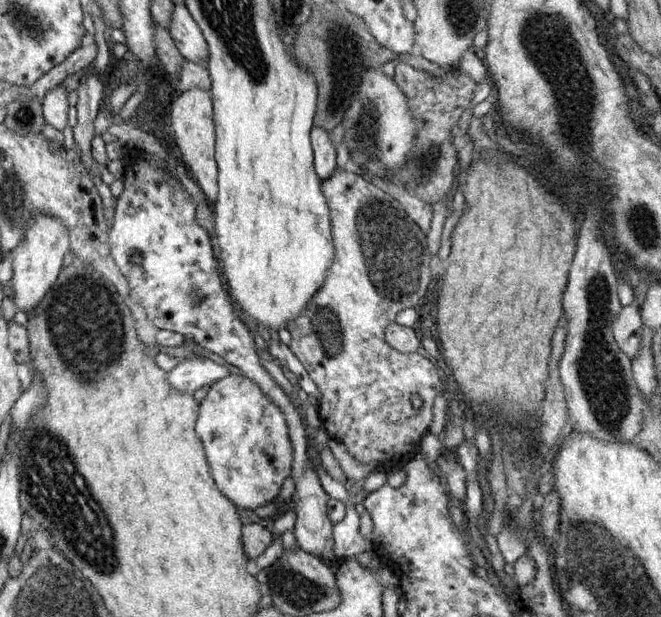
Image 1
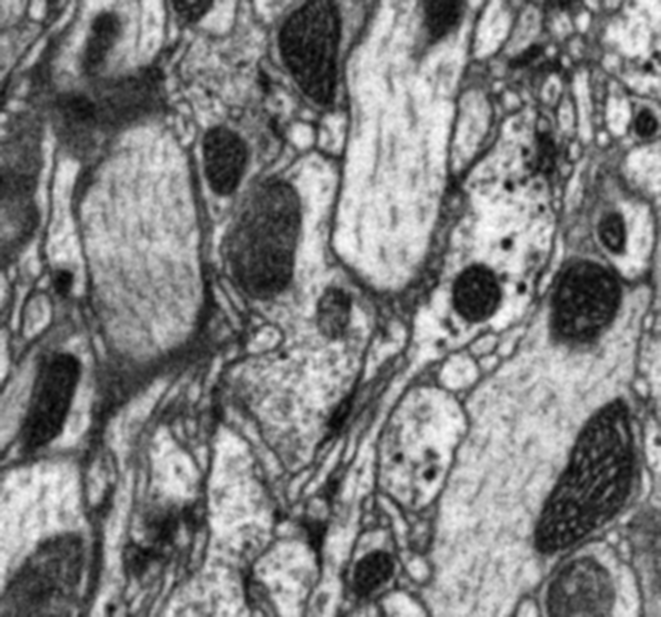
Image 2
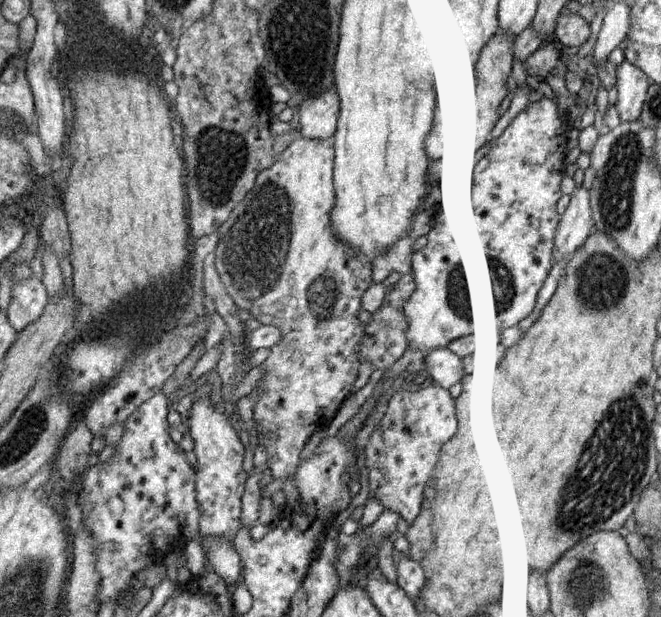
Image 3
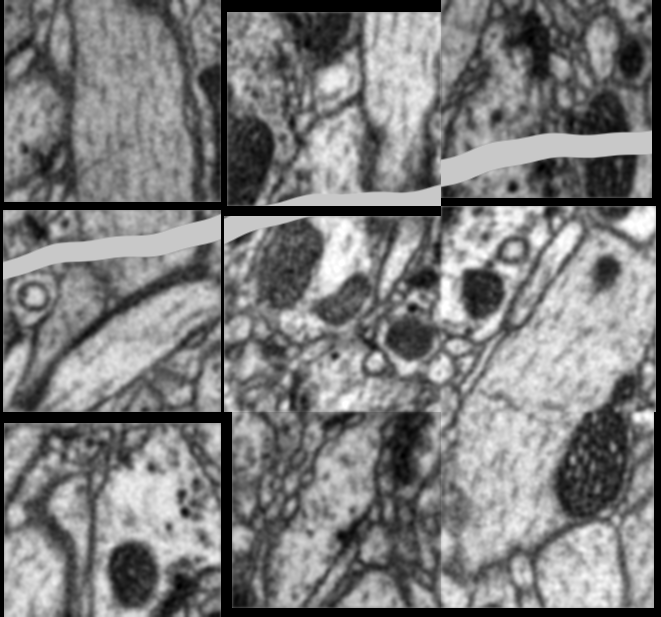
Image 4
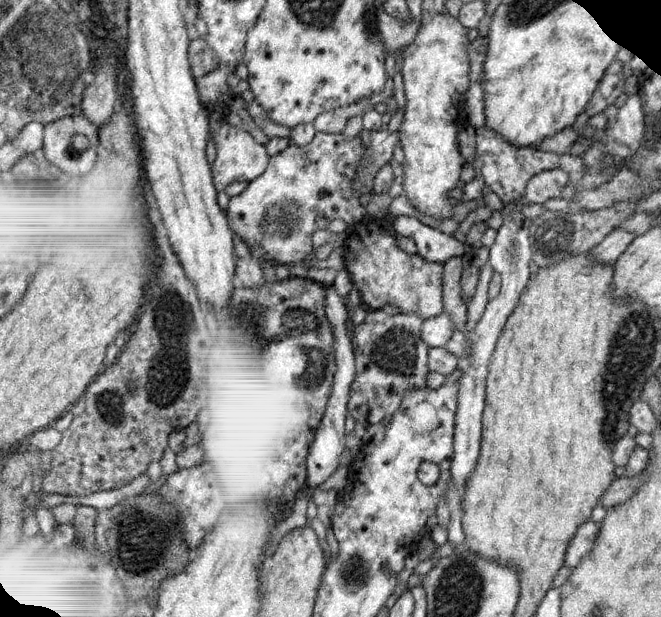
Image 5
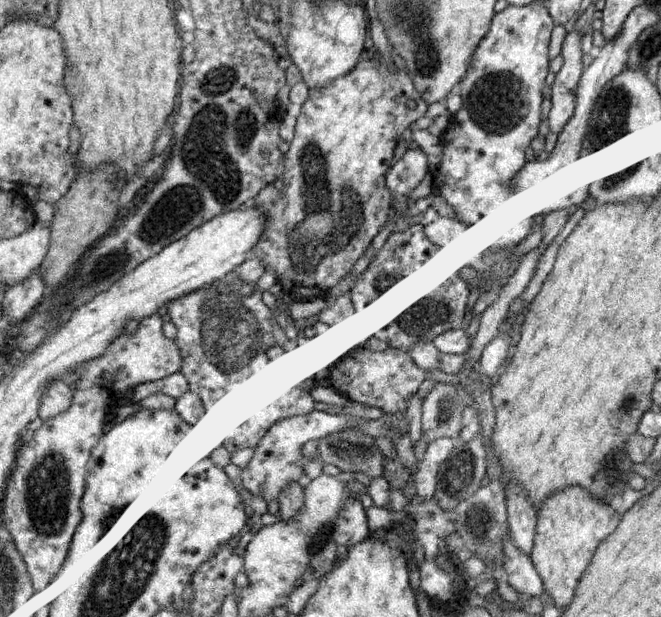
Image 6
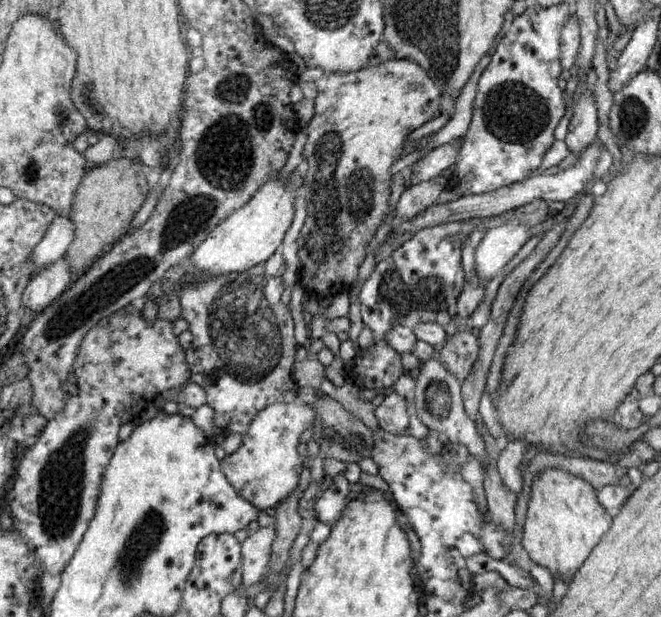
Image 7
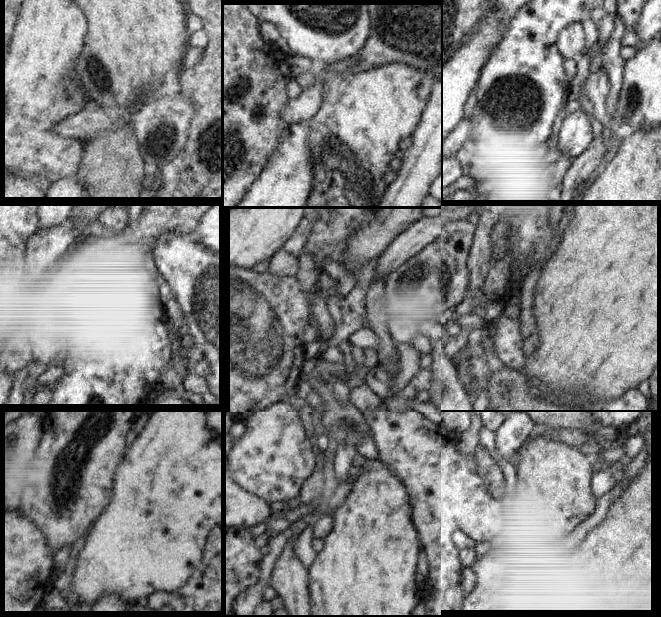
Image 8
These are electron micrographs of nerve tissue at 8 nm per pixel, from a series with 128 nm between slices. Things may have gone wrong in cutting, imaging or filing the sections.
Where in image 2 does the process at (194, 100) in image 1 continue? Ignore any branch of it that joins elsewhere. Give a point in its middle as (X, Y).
(476, 118)

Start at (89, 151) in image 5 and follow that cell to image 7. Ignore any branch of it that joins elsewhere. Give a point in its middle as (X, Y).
(61, 234)

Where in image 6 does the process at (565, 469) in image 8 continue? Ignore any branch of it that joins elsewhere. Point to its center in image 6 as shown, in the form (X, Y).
(571, 525)

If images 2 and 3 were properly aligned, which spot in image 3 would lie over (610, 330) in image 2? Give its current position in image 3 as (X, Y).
(621, 328)

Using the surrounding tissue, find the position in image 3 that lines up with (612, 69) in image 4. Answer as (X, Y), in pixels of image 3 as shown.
(642, 96)

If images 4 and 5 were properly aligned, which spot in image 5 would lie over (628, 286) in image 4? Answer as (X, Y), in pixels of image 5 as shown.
(541, 511)

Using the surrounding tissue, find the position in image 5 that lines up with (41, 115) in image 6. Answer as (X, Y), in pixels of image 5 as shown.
(3, 278)

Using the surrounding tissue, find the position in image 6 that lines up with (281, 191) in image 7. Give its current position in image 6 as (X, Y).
(266, 191)

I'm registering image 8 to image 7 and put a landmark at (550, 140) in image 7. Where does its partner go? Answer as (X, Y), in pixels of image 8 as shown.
(545, 135)

